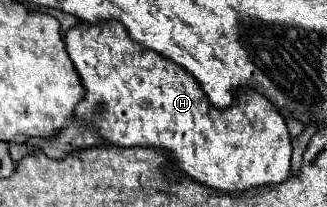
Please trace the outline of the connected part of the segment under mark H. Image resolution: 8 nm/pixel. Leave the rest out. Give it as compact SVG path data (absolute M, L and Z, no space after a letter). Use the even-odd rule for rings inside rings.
M115 21L79 23L65 33L67 53L83 81L85 97L77 105L77 115L93 125L103 139L119 147L165 147L171 151L175 165L185 171L193 181L209 185L219 191L245 191L259 185L275 185L287 179L291 171L291 137L283 115L255 89L239 89L237 103L219 109L211 105L199 83L183 67L149 51L129 39L125 27ZM97 103L103 103L103 111L97 113Z

